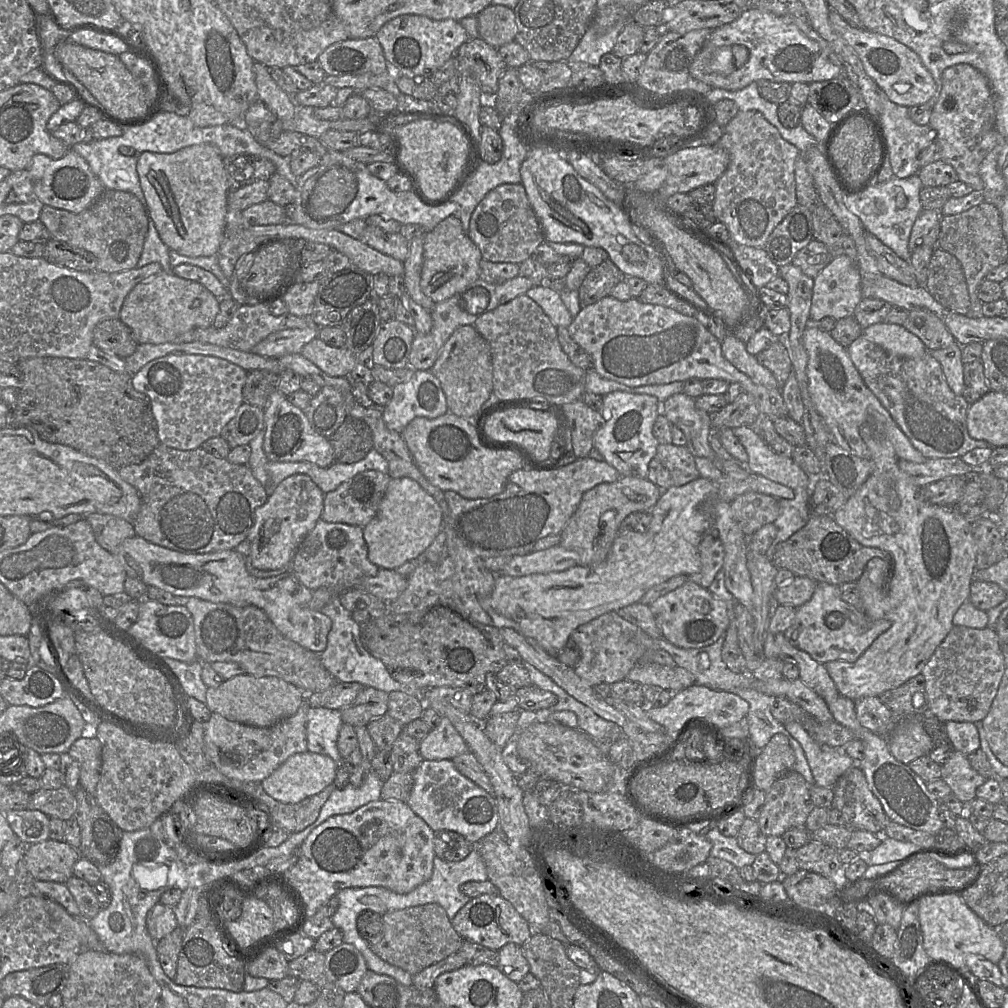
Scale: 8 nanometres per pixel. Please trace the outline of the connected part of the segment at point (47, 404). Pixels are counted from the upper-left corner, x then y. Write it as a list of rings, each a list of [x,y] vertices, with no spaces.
[[[30,357],[17,364],[21,376],[16,405],[9,410],[12,425],[30,426],[41,439],[70,446],[114,468],[142,462],[160,443],[150,399],[133,387],[131,374],[116,372],[88,358]]]

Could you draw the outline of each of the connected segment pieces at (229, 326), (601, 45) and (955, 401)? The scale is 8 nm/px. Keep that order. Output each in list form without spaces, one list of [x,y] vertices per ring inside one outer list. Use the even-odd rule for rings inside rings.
[[[259,302],[255,305],[240,305],[233,314],[228,323],[217,328],[213,325],[205,328],[197,328],[192,332],[192,341],[214,344],[223,347],[229,347],[245,352],[251,352],[252,348],[269,336],[285,329],[304,329],[308,326],[315,326],[309,318],[301,318],[292,314],[274,316],[271,314],[269,304]]]
[[[617,23],[612,30],[600,36],[591,25],[567,61],[585,62],[598,67],[601,57],[612,52],[617,38],[627,23]]]
[[[860,335],[847,352],[865,385],[926,459],[961,458],[974,448],[991,447],[986,441],[970,437],[967,430],[970,404],[950,389],[940,363],[930,351],[917,358],[899,357]]]

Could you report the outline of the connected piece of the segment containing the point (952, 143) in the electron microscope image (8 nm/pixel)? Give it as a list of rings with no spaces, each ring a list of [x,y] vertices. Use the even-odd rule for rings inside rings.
[[[967,63],[946,68],[942,73],[942,89],[932,108],[929,125],[936,131],[936,141],[942,147],[942,160],[957,172],[960,181],[983,191],[980,165],[997,142],[996,97],[988,79]]]

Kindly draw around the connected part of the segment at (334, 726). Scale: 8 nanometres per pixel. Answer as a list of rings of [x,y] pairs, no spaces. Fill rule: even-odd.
[[[310,707],[306,723],[308,751],[327,755],[342,765],[344,759],[338,751],[337,738],[343,724],[340,710]]]

